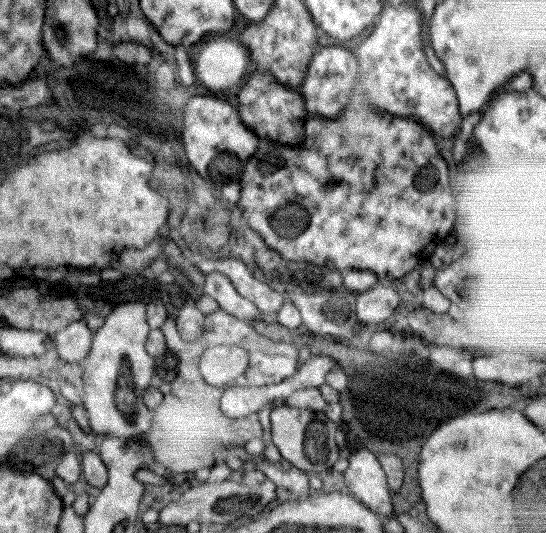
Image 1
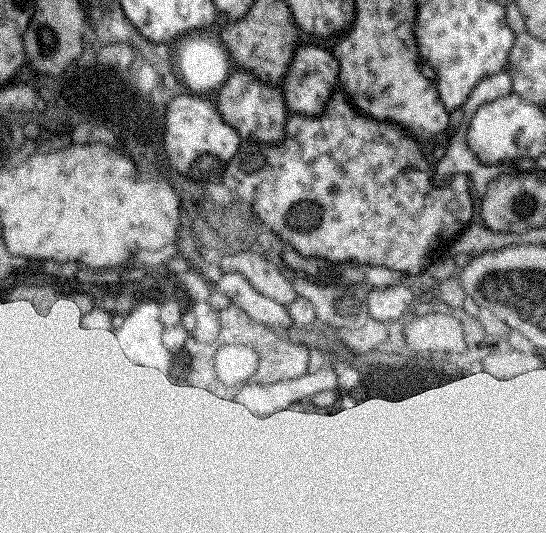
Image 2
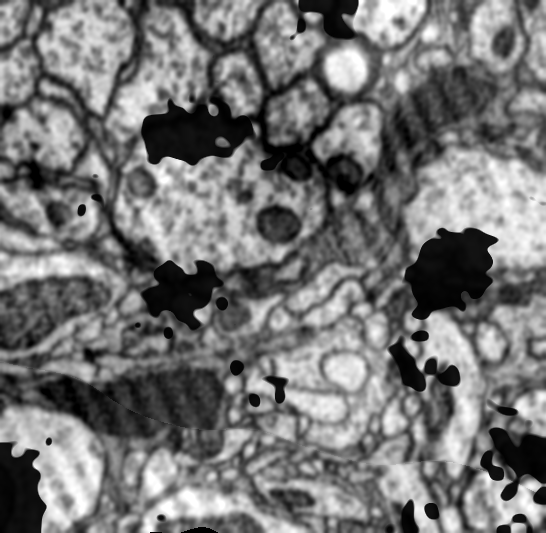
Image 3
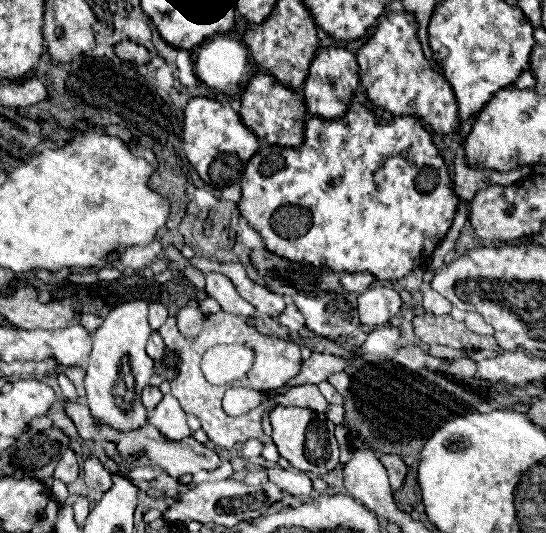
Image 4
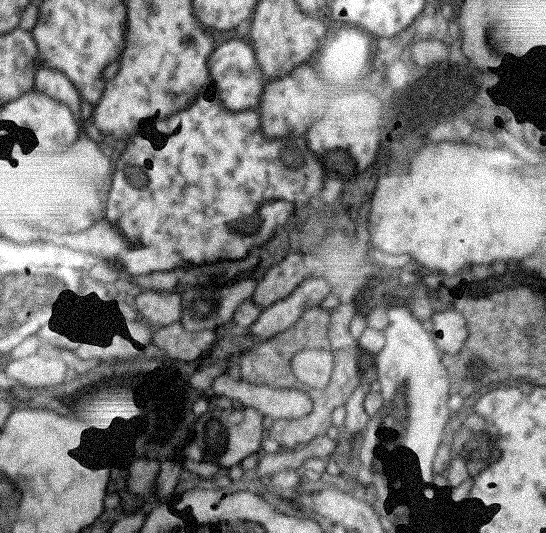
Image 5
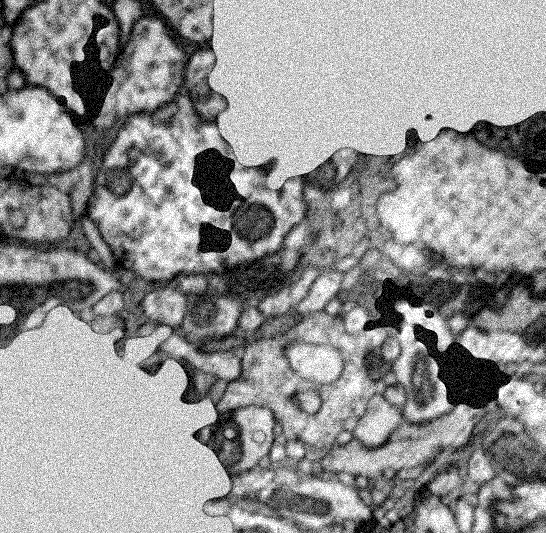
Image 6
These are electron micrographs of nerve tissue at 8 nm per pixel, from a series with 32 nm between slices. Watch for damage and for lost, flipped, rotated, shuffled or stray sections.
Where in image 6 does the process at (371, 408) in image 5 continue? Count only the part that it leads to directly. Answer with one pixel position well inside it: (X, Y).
(395, 395)

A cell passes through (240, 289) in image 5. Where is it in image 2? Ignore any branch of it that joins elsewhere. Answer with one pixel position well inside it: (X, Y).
(341, 307)

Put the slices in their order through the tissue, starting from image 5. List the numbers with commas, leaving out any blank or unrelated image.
5, 2, 3, 1, 4, 6

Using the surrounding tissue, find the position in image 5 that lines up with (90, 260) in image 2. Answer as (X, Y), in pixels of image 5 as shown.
(456, 264)

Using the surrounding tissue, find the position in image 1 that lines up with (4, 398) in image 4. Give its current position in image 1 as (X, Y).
(4, 398)

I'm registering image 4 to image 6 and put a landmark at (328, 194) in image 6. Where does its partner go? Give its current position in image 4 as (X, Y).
(217, 194)

